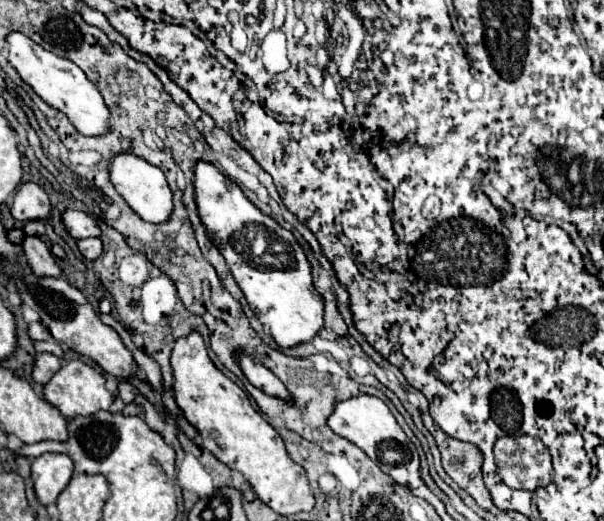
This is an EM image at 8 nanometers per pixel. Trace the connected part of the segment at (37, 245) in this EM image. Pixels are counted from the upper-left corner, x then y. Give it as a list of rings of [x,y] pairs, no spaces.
[[[23,236],[23,252],[27,256],[29,266],[35,270],[35,274],[47,274],[47,276],[59,276],[61,270],[55,264],[49,248],[45,242],[37,236]]]

